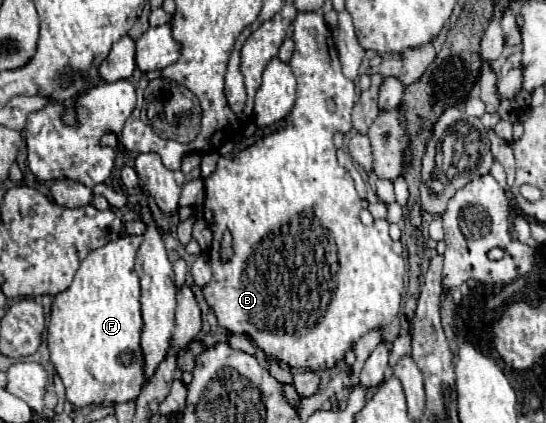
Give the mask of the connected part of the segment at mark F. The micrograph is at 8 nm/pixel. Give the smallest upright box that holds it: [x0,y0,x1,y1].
[48,235,144,405]

